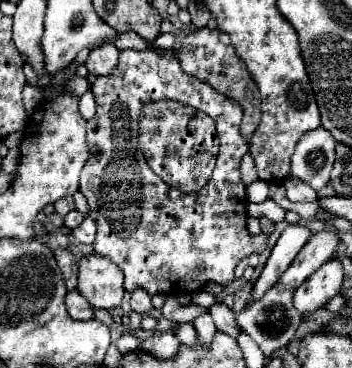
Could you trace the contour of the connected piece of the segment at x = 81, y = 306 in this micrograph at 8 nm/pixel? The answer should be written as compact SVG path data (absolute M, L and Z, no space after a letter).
M69 291L65 297L65 303L67 303L67 311L73 319L85 321L85 319L93 317L91 305L87 303L87 299L83 295L79 295L79 291Z

